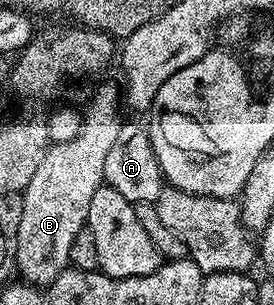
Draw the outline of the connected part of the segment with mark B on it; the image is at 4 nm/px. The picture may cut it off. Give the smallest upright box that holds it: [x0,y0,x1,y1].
[16,83,122,287]

